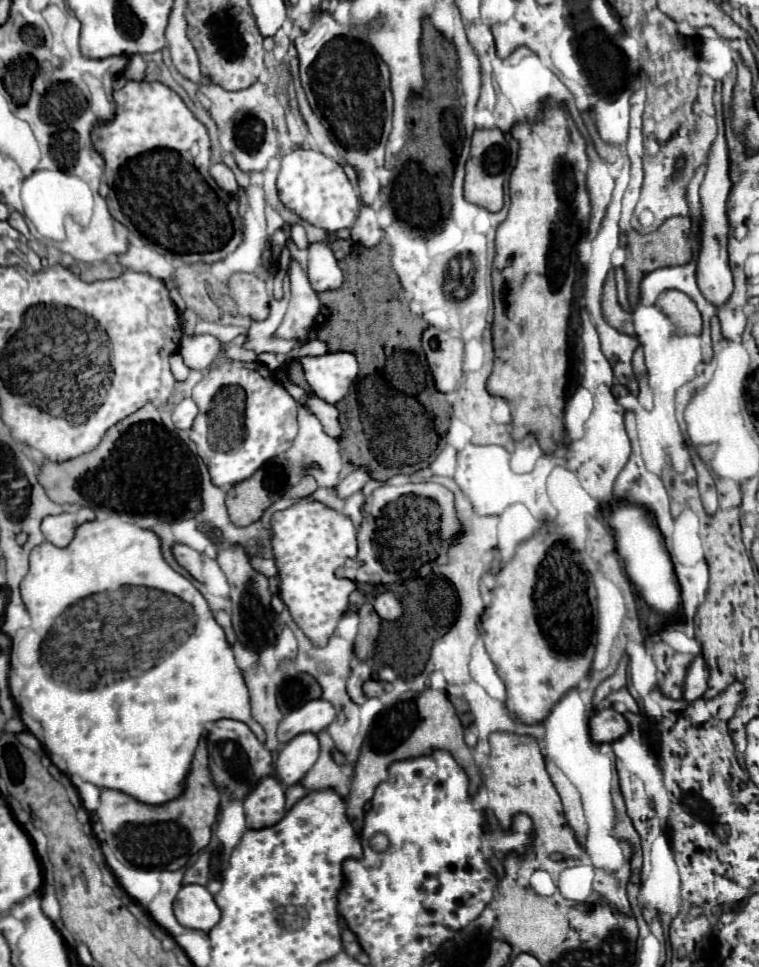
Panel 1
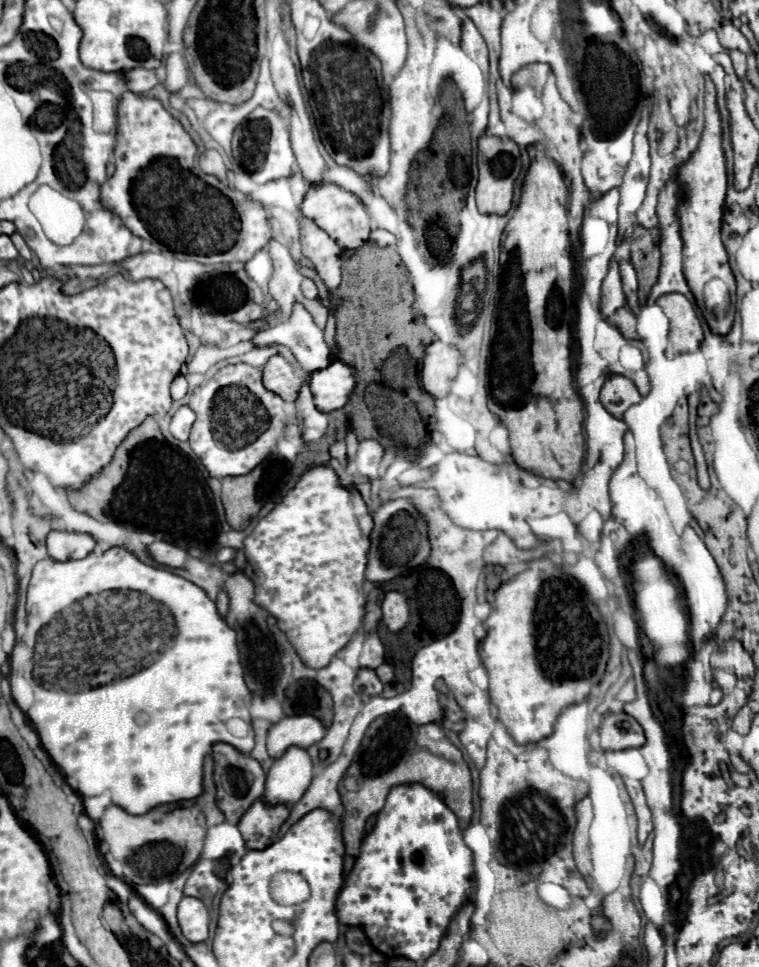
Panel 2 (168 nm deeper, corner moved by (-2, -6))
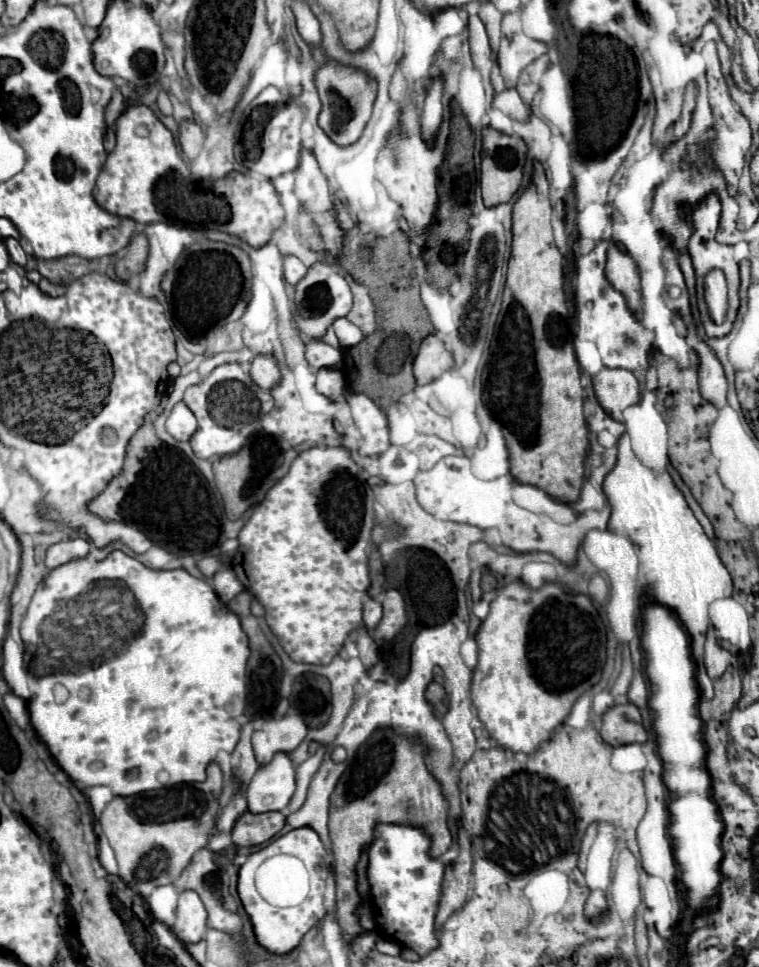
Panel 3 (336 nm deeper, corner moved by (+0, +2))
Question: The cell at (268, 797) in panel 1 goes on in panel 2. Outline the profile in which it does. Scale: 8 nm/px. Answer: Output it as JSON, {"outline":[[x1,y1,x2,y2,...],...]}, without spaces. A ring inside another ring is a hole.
{"outline":[[264,798,256,800,252,808,248,808,248,812,238,822,246,848,262,850,268,844,272,844,286,818,288,818,288,808,284,804,270,806,266,804]]}

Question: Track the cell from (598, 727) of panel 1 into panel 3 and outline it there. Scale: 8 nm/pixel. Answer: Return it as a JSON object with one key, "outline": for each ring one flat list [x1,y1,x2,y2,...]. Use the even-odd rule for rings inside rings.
{"outline":[[634,704,612,706,602,716,600,734,610,746,646,742,646,730,642,726,642,716]]}

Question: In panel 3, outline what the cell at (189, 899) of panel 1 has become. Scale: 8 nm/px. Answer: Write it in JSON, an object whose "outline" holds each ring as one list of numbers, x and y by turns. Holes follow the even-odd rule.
{"outline":[[186,890,178,896,178,914,172,930,182,944,194,944,204,940,206,908,196,892]]}

